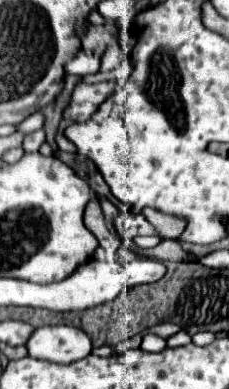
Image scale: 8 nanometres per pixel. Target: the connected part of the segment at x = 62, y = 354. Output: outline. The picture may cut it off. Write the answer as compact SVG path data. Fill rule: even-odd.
M56 325L40 327L32 333L26 343L30 357L50 361L50 363L74 363L90 355L92 341L90 337L76 327Z

